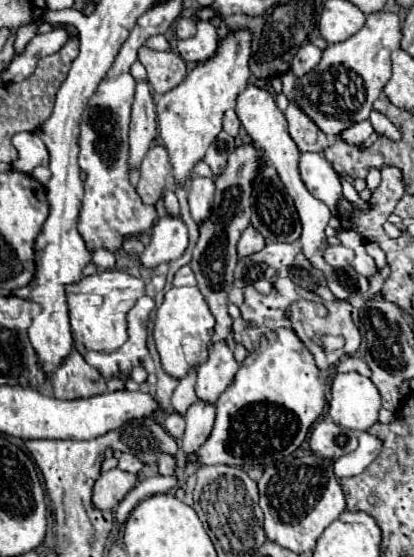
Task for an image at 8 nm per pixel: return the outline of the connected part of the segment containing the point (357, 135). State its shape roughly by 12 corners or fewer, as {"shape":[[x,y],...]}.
{"shape":[[369,121],[353,123],[337,139],[359,145],[373,133]]}

